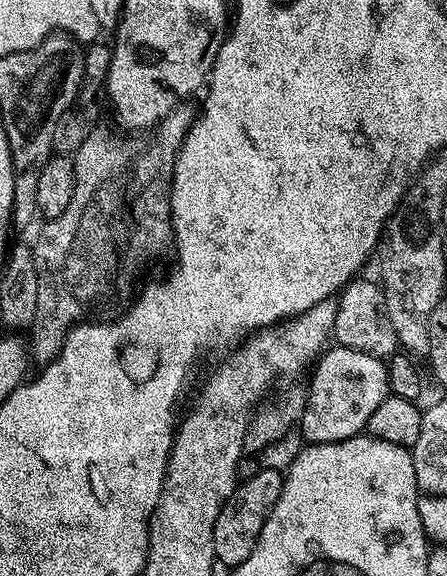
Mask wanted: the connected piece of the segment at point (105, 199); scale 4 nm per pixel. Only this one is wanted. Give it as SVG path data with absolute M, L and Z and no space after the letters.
M180 105L142 137L114 139L95 129L83 142L81 149L75 151L73 201L69 201L61 217L48 219L42 224L44 227L33 242L37 265L37 313L29 328L30 336L33 335L29 341L29 351L34 362L36 359L39 365L50 363L59 354L72 327L84 322L90 316L87 315L90 311L105 306L118 291L126 289L127 274L134 269L139 255L147 259L172 246L171 178L175 155L192 122L193 111L187 105Z

